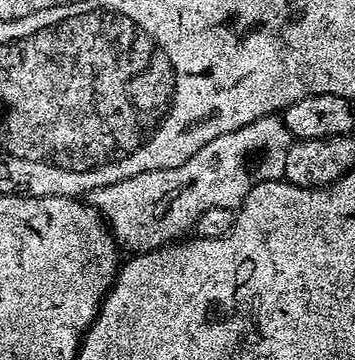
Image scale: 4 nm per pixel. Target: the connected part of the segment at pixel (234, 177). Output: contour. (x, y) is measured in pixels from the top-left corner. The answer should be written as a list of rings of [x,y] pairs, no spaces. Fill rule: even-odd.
[[[281,115],[256,118],[256,122],[248,122],[248,126],[240,126],[240,130],[232,134],[220,134],[220,139],[222,168],[185,168],[181,164],[168,170],[148,170],[120,182],[112,182],[93,193],[93,207],[101,212],[103,220],[108,222],[108,227],[114,234],[114,239],[125,251],[127,248],[127,253],[151,252],[166,244],[175,243],[193,229],[196,218],[200,218],[204,210],[212,210],[212,206],[237,210],[242,207],[252,186],[260,186],[260,182],[283,179],[284,161],[288,158],[292,137],[288,126],[284,126]]]

